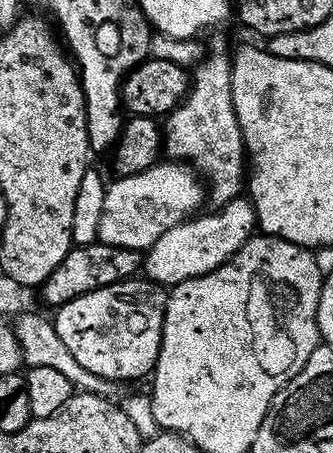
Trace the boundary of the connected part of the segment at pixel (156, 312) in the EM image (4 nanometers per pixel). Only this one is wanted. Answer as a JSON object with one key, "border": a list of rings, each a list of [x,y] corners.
{"border":[[[137,276],[62,304],[55,311],[54,325],[62,344],[86,372],[127,384],[131,378],[147,379],[156,369],[167,303],[165,287]]]}

